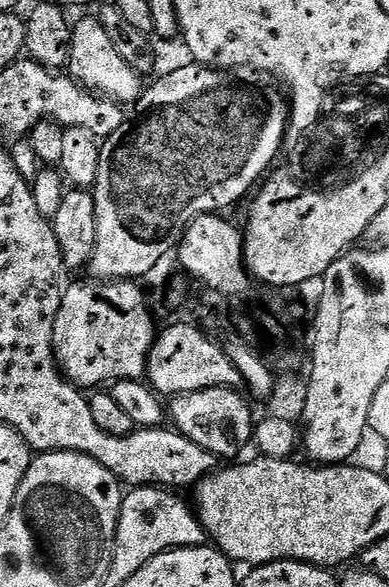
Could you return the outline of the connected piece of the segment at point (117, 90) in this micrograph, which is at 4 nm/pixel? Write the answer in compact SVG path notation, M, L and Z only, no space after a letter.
M95 16L74 23L71 32L69 74L80 86L98 92L119 104L138 103L139 96L145 89L144 79L125 61L121 52L113 48L113 40L109 40L109 32L105 32L105 28Z

